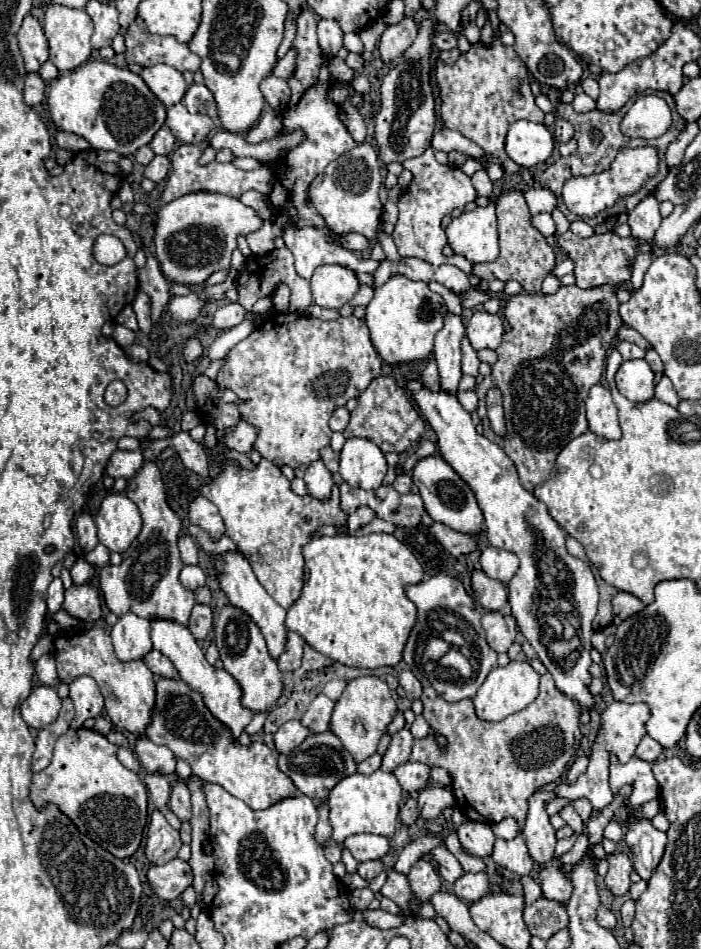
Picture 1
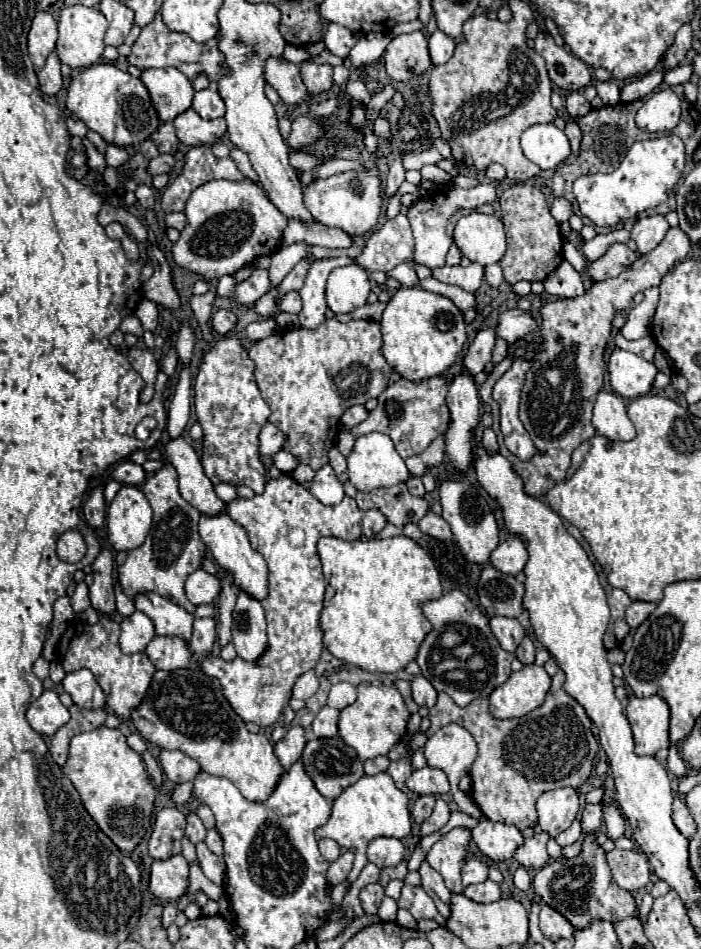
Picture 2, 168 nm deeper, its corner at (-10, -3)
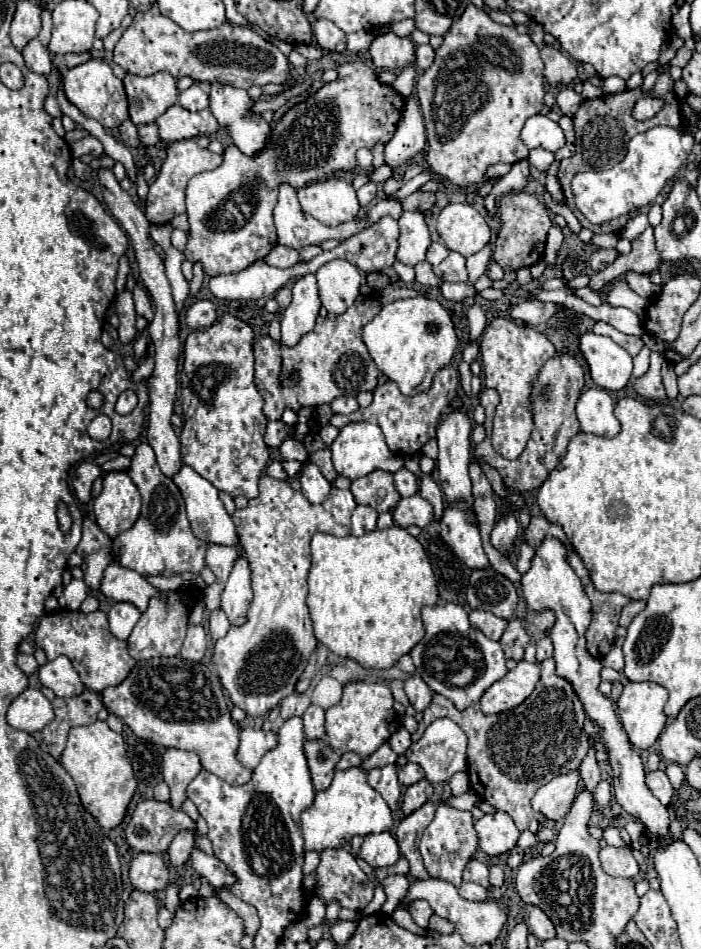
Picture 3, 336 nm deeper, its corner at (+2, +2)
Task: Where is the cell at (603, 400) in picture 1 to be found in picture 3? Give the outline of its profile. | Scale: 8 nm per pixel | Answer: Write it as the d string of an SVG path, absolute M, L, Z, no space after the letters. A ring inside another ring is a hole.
M603 388L585 390L577 400L577 418L583 432L613 438L619 434L621 424L613 414L613 400Z

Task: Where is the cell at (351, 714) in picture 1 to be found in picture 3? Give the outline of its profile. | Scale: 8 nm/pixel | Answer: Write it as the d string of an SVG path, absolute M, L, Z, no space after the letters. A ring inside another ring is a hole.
M347 682L343 688L343 698L339 704L325 712L325 730L329 744L341 752L355 752L361 758L371 756L389 736L399 728L399 718L393 710L391 688L383 682Z

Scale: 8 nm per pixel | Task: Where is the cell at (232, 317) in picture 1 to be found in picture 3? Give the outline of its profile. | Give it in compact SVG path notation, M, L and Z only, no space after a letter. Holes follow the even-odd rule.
M197 300L185 314L189 328L203 330L217 322L217 306L211 300Z

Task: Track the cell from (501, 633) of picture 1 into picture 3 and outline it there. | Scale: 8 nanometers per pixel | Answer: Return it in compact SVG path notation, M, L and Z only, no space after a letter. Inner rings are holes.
M473 610L469 614L469 622L479 628L487 638L499 642L501 640L501 634L505 632L505 626L509 624L505 618L497 618L495 614L489 614L485 610Z

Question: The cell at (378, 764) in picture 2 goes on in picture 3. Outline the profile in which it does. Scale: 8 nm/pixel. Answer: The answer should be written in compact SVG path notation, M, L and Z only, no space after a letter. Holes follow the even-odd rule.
M347 752L343 754L343 758L337 764L337 770L345 770L345 768L353 768L353 766L361 766L363 758L359 758L355 752Z

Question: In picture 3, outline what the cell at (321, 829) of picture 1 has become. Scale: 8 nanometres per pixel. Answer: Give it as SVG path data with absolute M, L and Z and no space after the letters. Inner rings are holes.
M309 850L309 852L305 854L305 866L303 866L303 872L305 872L305 874L315 872L315 868L319 866L319 862L321 862L321 852Z

